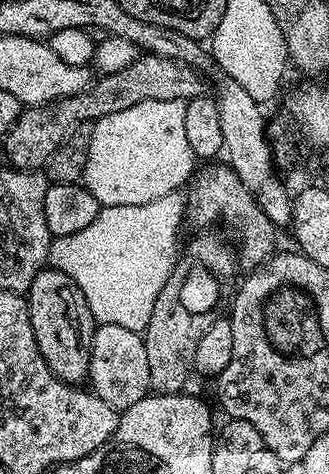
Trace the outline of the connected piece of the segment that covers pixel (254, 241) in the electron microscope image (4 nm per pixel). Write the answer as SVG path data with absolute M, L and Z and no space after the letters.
M211 163L208 169L200 168L190 182L191 197L186 198L185 205L189 210L189 221L199 227L211 227L214 221L224 217L231 225L239 225L239 241L237 240L237 261L244 270L259 268L276 252L275 233L277 226L261 211L255 196L241 183L241 179L226 164Z

